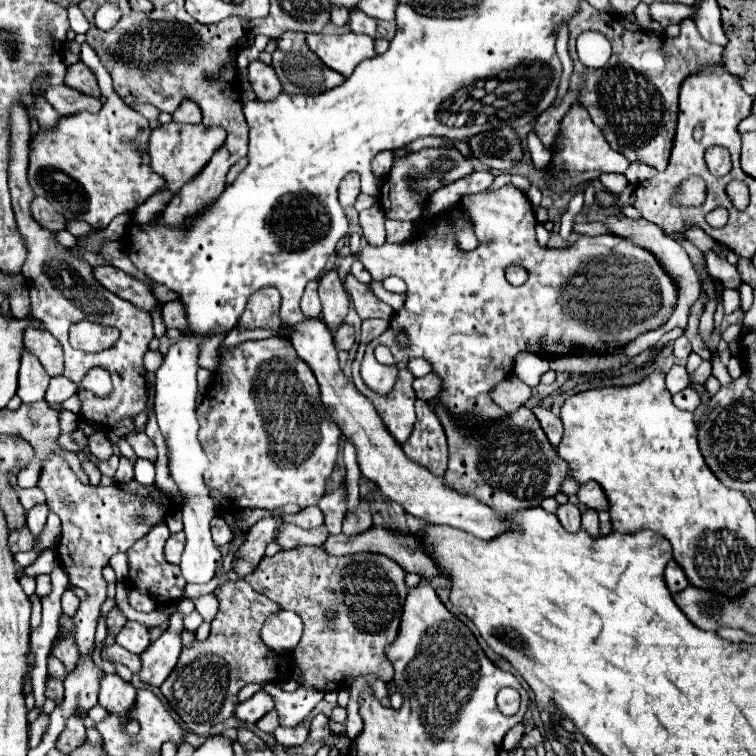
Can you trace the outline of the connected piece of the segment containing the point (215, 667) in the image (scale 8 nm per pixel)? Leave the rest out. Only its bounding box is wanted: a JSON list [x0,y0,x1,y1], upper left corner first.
[161,580,289,736]

